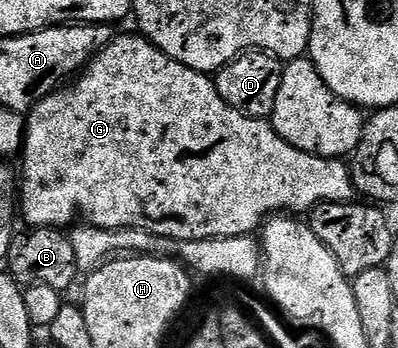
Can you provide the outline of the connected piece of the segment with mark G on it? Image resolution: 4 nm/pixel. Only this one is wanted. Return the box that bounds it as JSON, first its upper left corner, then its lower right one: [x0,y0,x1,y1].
[22,35,353,238]

